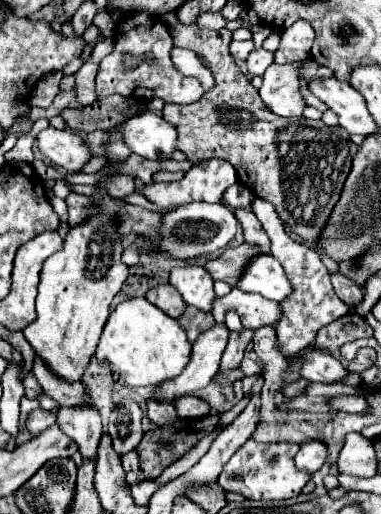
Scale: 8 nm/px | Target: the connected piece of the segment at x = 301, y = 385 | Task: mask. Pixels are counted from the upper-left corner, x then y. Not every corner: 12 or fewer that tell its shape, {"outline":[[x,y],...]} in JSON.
{"outline":[[306,378],[282,390],[284,398],[296,398],[306,392]]}

